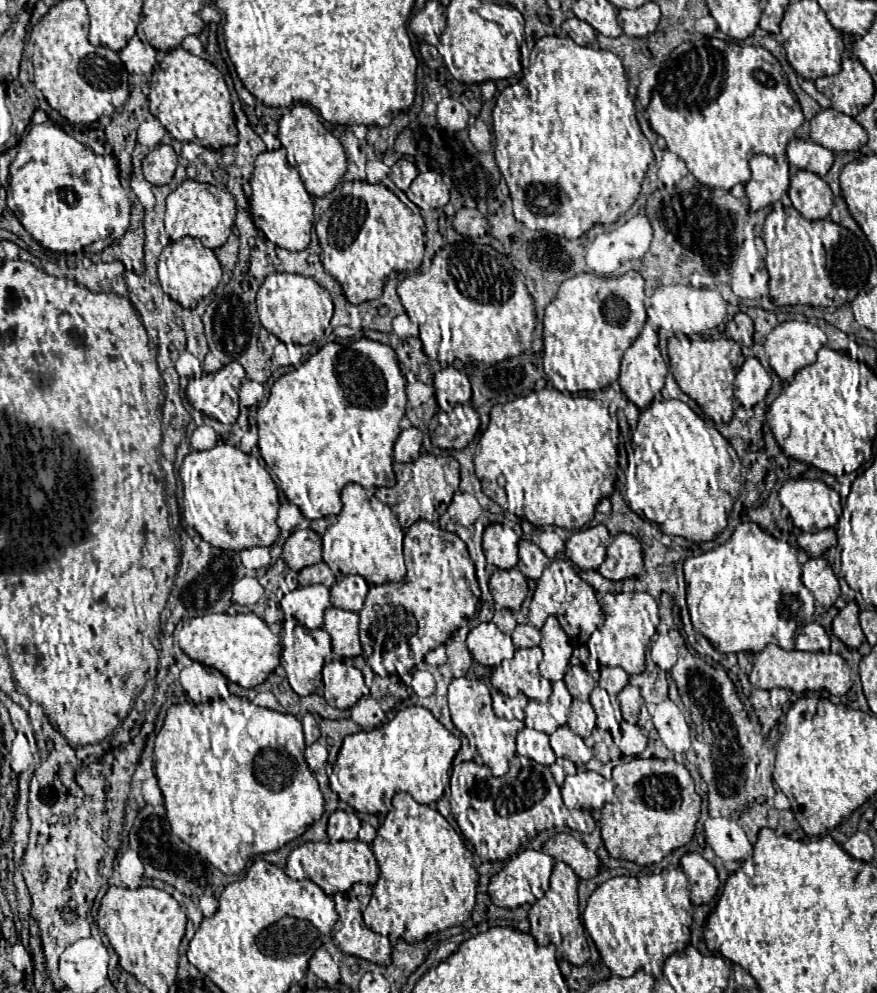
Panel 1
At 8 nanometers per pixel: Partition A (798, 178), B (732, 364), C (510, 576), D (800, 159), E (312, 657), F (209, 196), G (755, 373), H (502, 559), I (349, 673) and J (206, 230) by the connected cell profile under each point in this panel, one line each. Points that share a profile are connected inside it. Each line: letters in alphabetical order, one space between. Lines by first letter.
A
B
C
D
E
F J
G
H
I

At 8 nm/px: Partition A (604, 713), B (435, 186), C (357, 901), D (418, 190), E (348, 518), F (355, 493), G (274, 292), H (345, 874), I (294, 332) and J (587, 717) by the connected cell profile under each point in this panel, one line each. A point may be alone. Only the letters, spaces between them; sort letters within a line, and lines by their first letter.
A
B D
C
E F
G I
H
J

